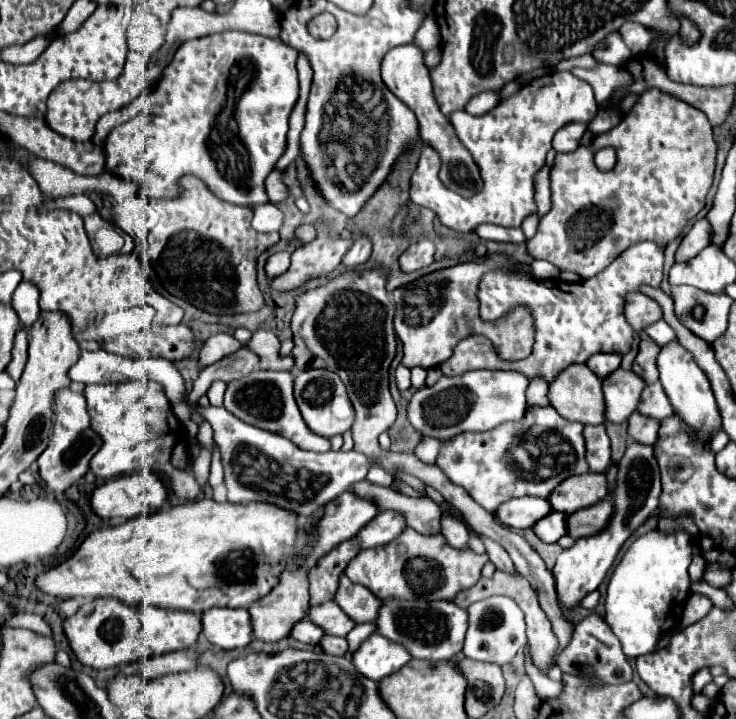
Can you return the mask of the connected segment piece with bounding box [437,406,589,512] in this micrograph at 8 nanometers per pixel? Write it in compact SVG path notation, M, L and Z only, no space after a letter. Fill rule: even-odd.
M531 408L525 412L525 416L519 422L505 422L503 426L497 426L489 432L475 432L475 434L459 434L447 442L443 442L441 454L437 458L437 466L445 472L445 476L467 490L467 494L485 510L493 512L503 502L519 496L543 496L547 498L551 490L555 490L557 484L563 482L563 478L585 474L589 472L587 460L585 460L585 440L583 440L583 424L569 422L559 416L555 408ZM543 432L557 432L565 442L573 446L573 452L577 456L575 464L567 466L565 472L559 472L557 478L547 480L525 480L519 478L515 472L511 472L511 460L509 460L509 448L511 440L525 440L525 436L539 438Z

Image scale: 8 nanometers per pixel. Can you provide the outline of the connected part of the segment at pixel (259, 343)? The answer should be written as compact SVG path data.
M255 330L251 340L245 344L245 348L253 350L259 356L259 366L263 370L291 370L293 372L293 358L291 356L281 356L279 348L281 342L271 330Z

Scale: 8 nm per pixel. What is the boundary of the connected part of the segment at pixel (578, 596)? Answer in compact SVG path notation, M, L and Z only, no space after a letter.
M631 442L627 446L625 456L619 462L619 476L617 476L617 488L613 494L615 502L615 516L607 530L603 534L591 536L591 538L581 538L575 542L573 548L563 550L559 554L555 566L553 566L553 576L555 576L555 590L557 590L557 600L561 606L573 610L581 604L581 600L599 588L603 582L607 570L611 568L619 548L623 542L639 528L649 514L659 506L659 496L661 496L661 478L659 478L659 466L653 456L653 448L635 444Z

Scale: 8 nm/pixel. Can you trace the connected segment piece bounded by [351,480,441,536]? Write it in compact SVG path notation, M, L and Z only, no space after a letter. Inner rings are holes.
M367 480L357 482L351 490L359 490L359 494L367 494L379 502L381 510L399 510L405 514L407 524L419 534L441 534L441 508L429 498L409 498L405 494L395 492L393 488L383 488L369 484Z

